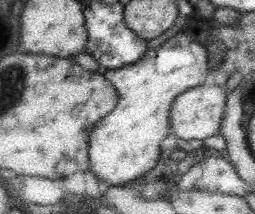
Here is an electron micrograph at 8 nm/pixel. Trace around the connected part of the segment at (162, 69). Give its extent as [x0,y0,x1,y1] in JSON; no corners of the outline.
[90,33,210,187]

